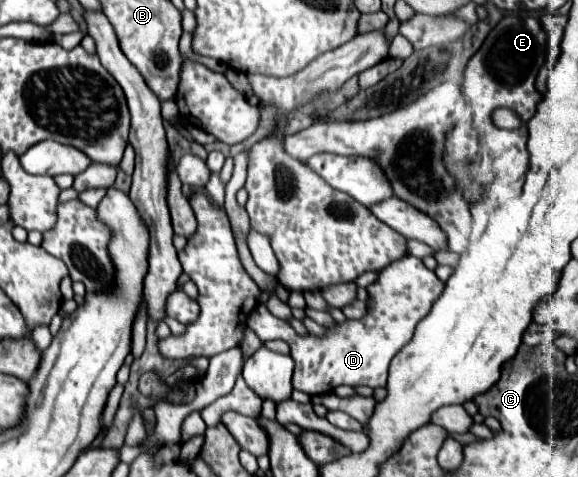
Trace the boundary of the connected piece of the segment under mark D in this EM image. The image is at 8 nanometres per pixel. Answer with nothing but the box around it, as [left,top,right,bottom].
[247,255,445,395]

